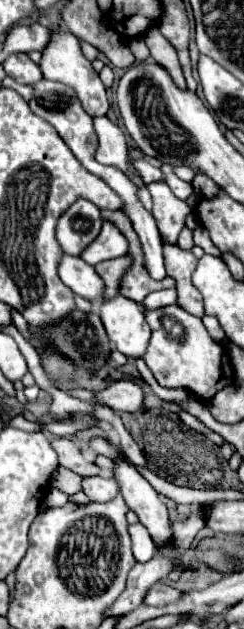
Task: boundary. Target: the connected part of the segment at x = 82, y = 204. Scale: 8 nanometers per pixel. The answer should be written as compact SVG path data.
M83 198L75 200L59 218L55 236L63 252L71 256L79 256L95 236L101 232L101 214L99 208Z

